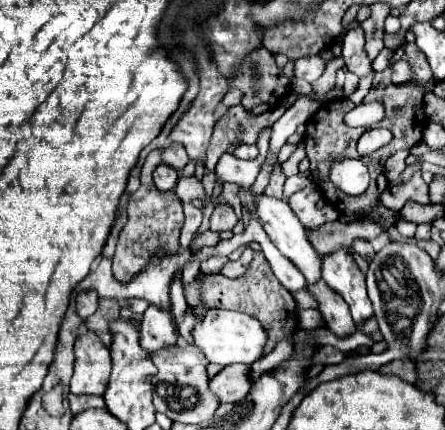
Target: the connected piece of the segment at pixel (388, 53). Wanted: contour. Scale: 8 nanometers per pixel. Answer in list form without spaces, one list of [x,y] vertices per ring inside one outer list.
[[[384,47],[372,63],[373,70],[375,72],[385,70],[391,65],[391,57],[393,57],[393,51]]]

